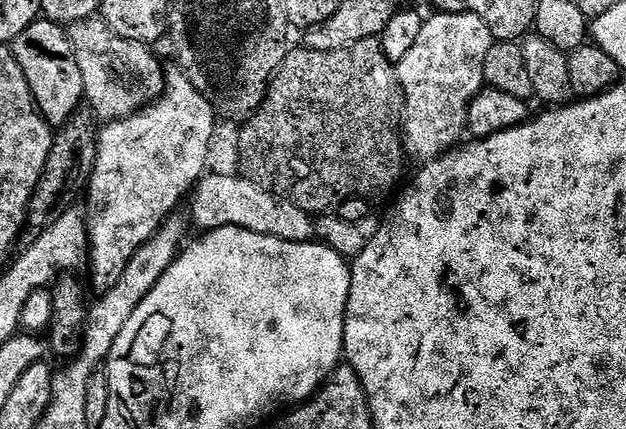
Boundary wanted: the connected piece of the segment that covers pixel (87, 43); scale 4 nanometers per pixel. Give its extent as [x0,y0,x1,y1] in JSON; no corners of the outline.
[66,17,165,120]

